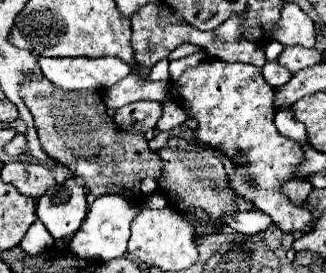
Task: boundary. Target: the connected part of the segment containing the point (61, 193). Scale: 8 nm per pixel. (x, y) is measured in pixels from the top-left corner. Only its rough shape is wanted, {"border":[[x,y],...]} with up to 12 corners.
{"border":[[75,180],[37,200],[37,218],[57,240],[73,236],[87,194]]}

